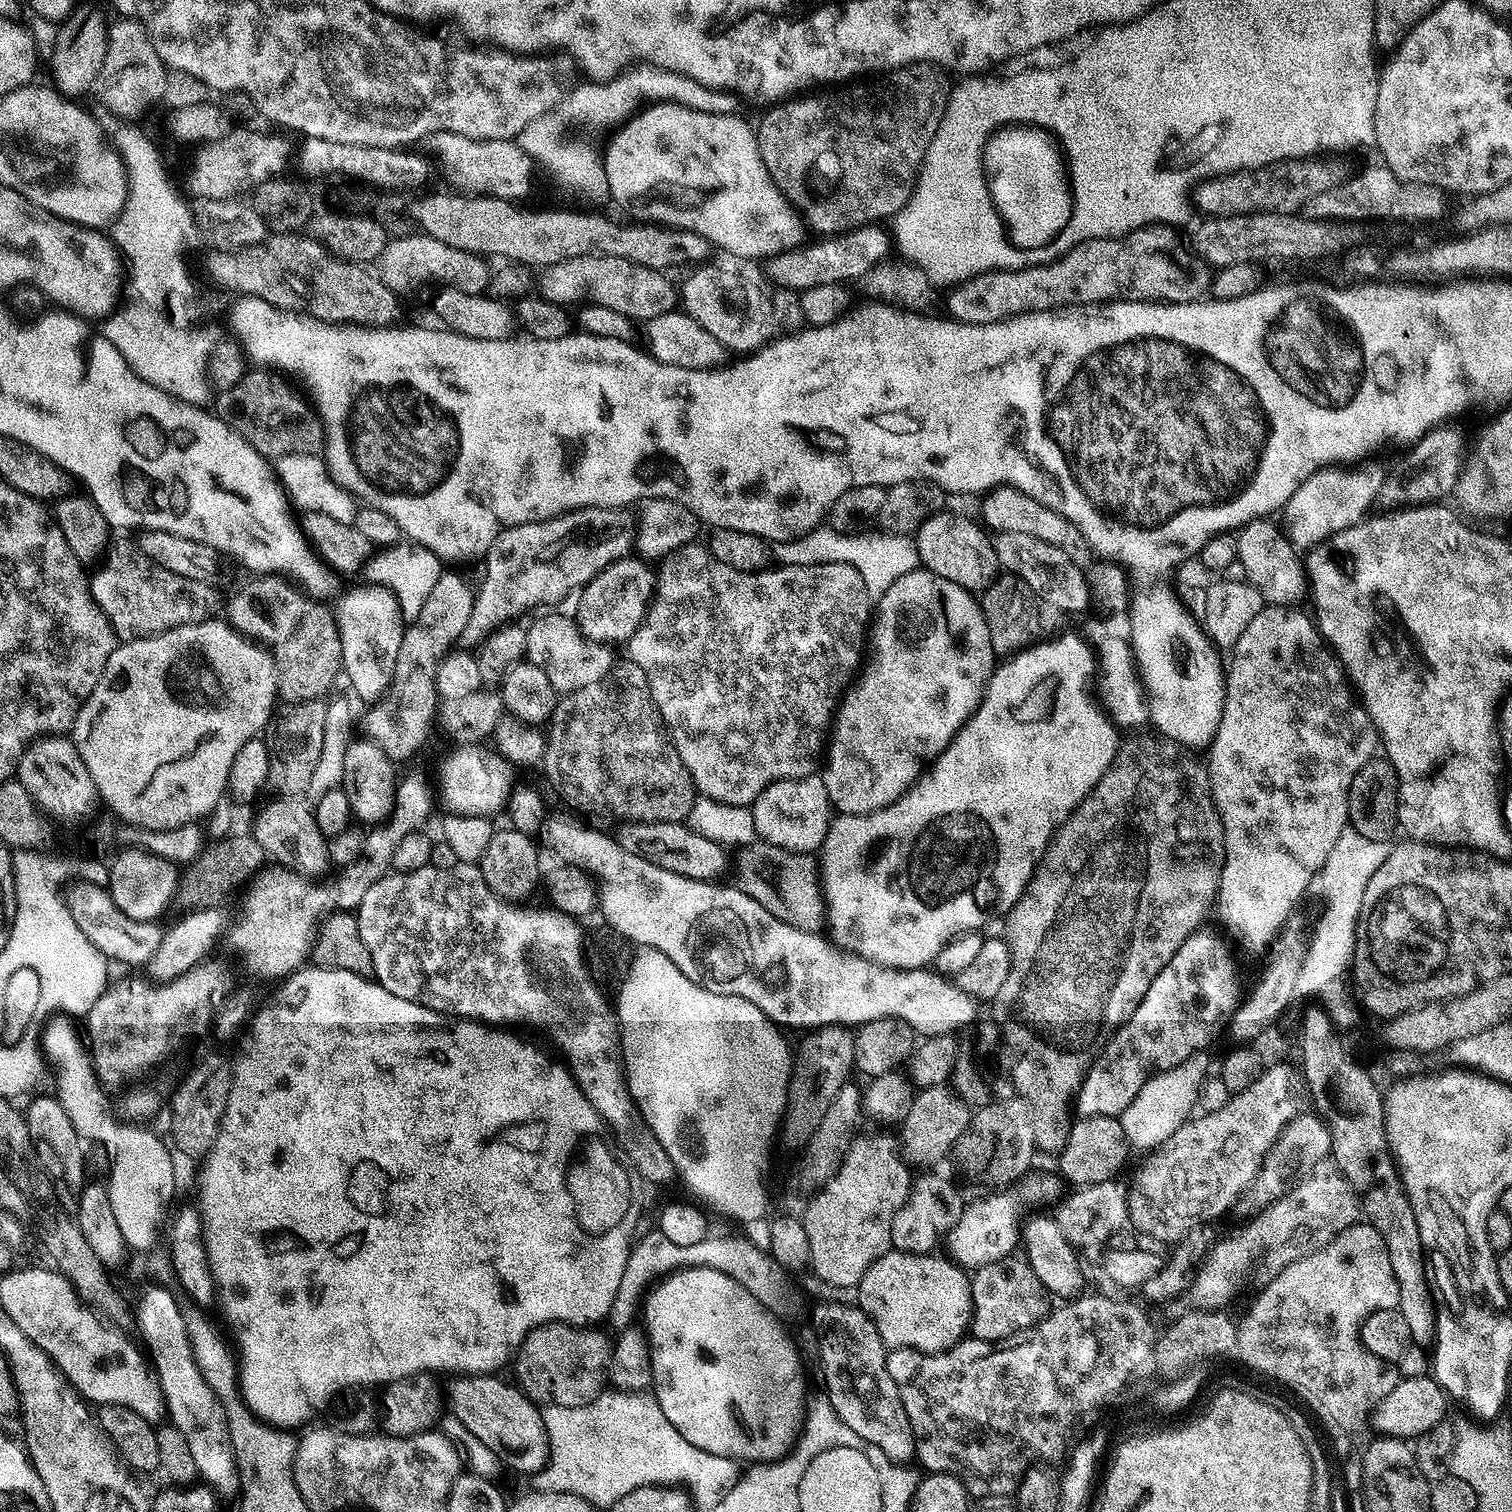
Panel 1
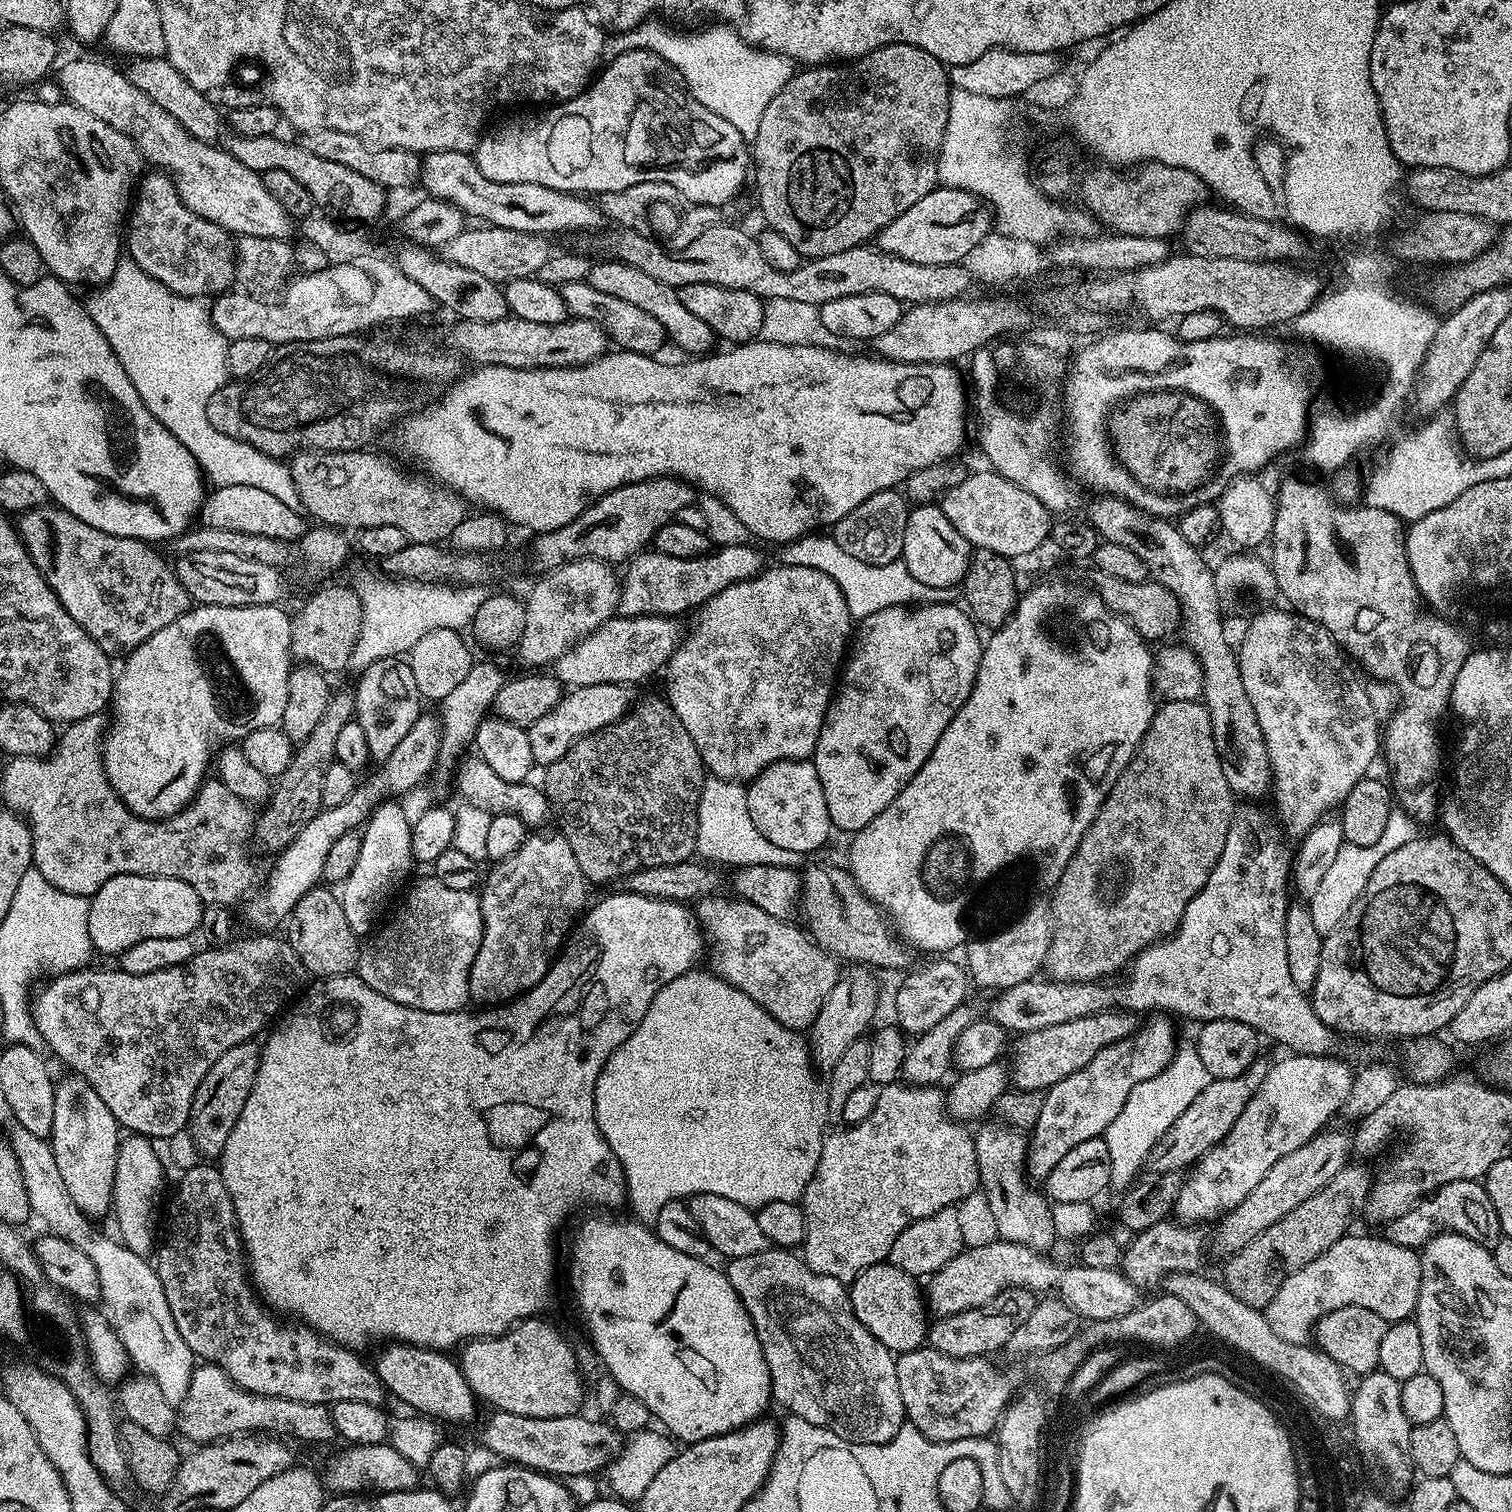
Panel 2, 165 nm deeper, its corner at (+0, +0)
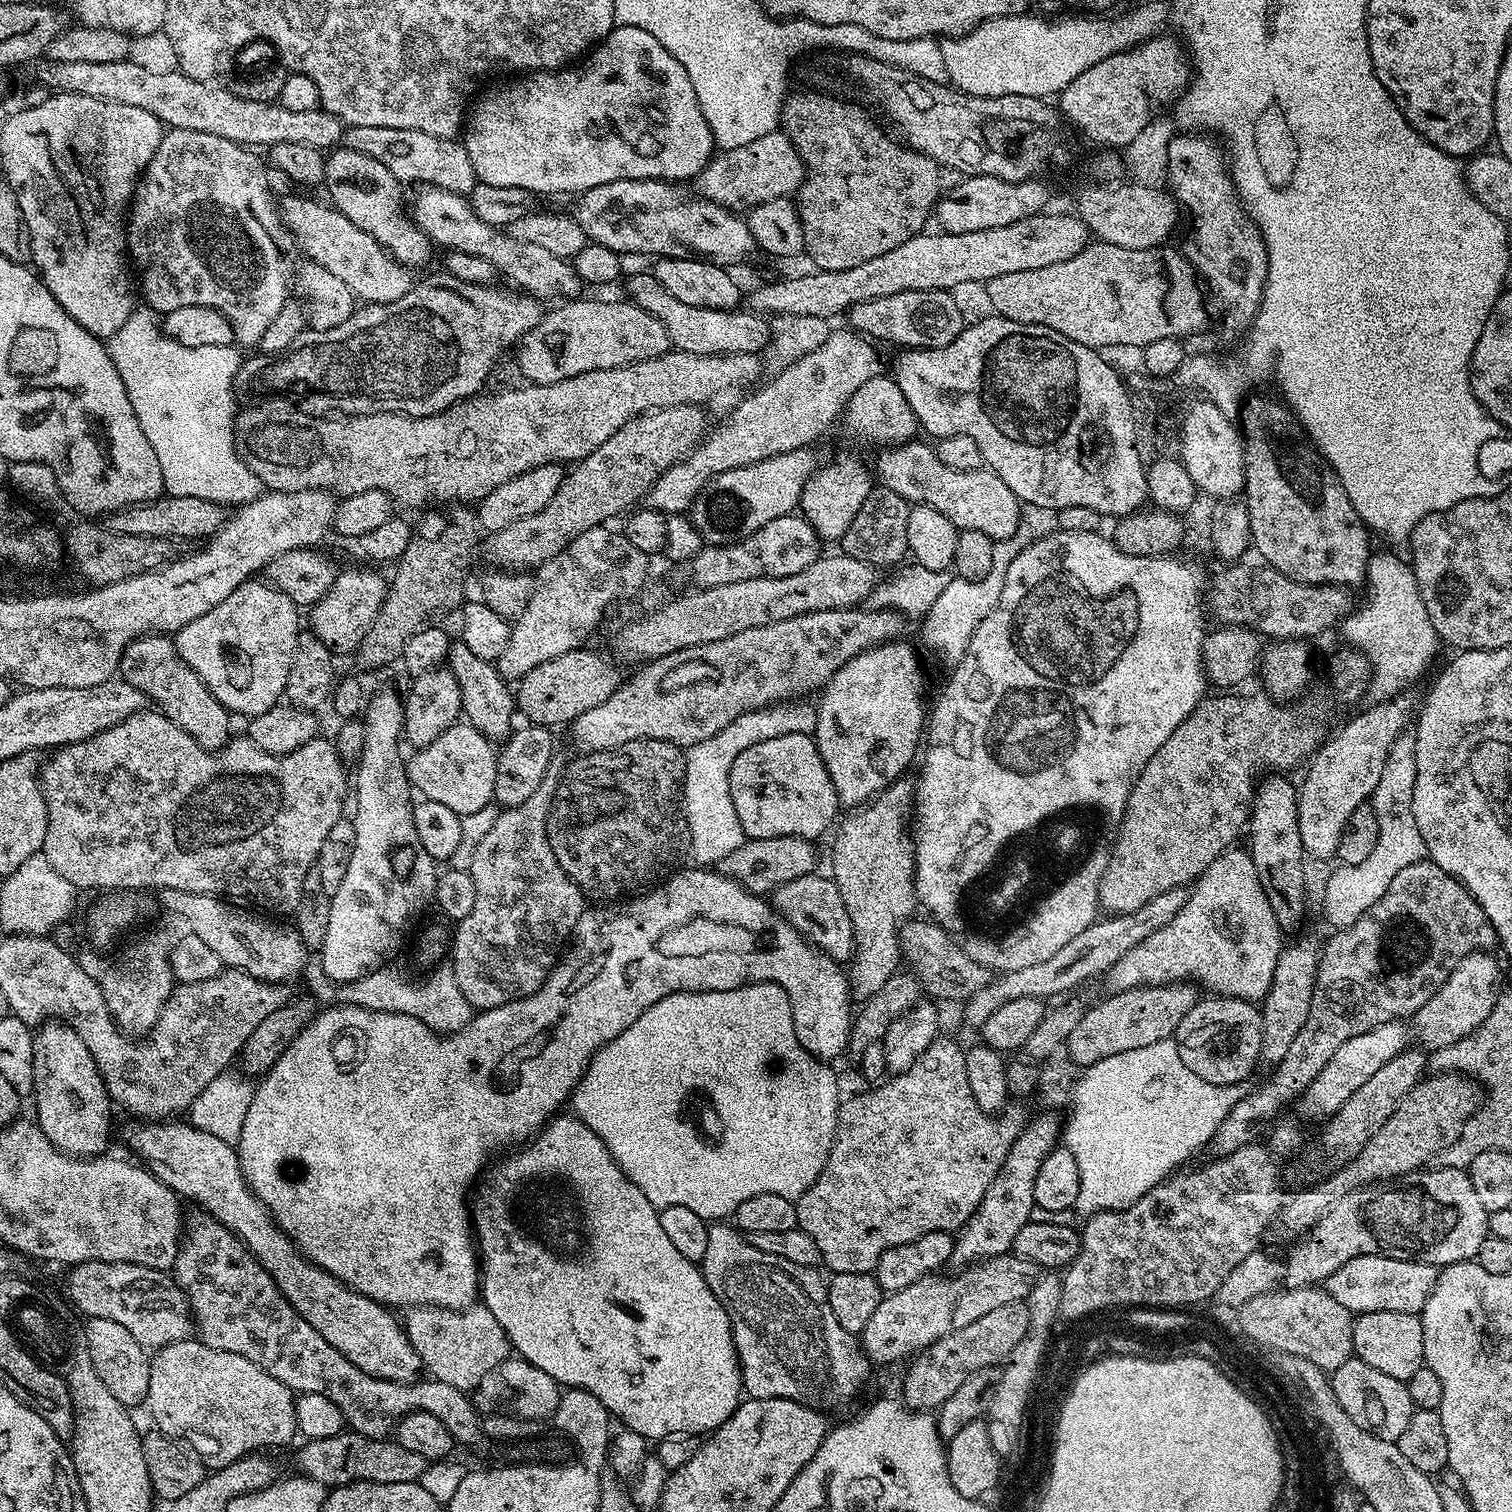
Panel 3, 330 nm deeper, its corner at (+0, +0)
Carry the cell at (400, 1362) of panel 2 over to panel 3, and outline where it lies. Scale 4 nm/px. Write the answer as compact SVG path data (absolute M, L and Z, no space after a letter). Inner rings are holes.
M173 1118L167 1122L140 1122L137 1128L132 1128L128 1132L128 1144L141 1156L149 1172L154 1175L170 1190L181 1198L192 1198L205 1211L211 1213L213 1217L223 1222L245 1245L255 1258L276 1280L276 1285L282 1290L286 1299L342 1354L342 1358L350 1358L358 1370L366 1370L374 1378L382 1378L392 1382L402 1382L411 1384L413 1380L419 1380L422 1376L422 1365L410 1338L404 1333L404 1325L399 1319L396 1320L391 1311L385 1305L379 1304L377 1300L372 1300L369 1296L364 1296L360 1292L355 1292L349 1284L338 1279L334 1274L322 1270L313 1261L309 1260L299 1248L295 1241L289 1239L287 1235L276 1225L267 1206L252 1193L252 1188L246 1182L246 1178L240 1169L240 1154L235 1147L227 1145L219 1138L214 1138L204 1130L196 1129L192 1123L183 1122Z

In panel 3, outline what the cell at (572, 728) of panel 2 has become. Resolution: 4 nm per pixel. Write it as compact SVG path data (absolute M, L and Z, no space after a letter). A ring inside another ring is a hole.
M857 606L854 608L835 608L834 610L822 610L821 612L807 612L801 616L794 618L786 618L777 624L770 626L758 626L750 630L742 630L742 634L730 634L730 638L722 638L718 642L706 642L702 646L690 646L686 650L678 650L674 654L666 654L657 660L649 660L641 663L635 669L636 672L632 677L625 679L621 683L620 688L614 694L610 694L610 698L606 698L606 702L594 706L594 710L586 710L586 714L578 714L578 718L572 721L570 731L572 731L572 740L581 749L581 753L605 752L611 748L622 746L626 742L634 742L635 740L666 740L674 742L676 746L682 749L693 748L698 742L706 742L706 738L714 738L714 734L718 734L718 730L726 730L726 726L730 726L739 716L745 716L748 712L757 712L759 708L770 708L773 704L791 701L793 698L804 698L807 692L815 693L817 690L823 689L828 683L829 678L838 670L842 670L842 666L846 666L848 662L858 654L862 654L866 650L870 650L879 644L889 644L891 640L901 639L905 634L904 624L905 617L897 611L886 608L872 608Z

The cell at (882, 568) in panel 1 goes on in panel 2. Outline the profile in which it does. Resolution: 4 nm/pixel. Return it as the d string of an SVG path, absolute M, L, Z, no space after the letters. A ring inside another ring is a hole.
M809 534L801 536L799 540L792 540L779 549L780 564L790 566L806 566L810 570L820 570L838 586L843 588L843 597L846 598L847 608L853 619L861 620L878 610L888 609L890 606L902 605L904 607L922 604L953 603L957 599L957 591L953 588L931 588L923 582L918 582L910 570L906 570L903 559L895 560L889 564L871 564L854 558L854 554L846 554L842 546L828 534Z

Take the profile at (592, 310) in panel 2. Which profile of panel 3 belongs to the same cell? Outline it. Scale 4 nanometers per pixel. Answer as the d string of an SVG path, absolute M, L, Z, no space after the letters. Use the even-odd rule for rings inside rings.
M421 187L416 197L410 200L410 219L428 235L433 245L453 252L474 254L486 258L501 277L513 280L515 287L527 292L535 300L549 302L567 302L581 295L582 282L565 257L550 254L546 246L534 246L532 242L515 240L499 228L492 228L472 209L465 197L441 188Z

